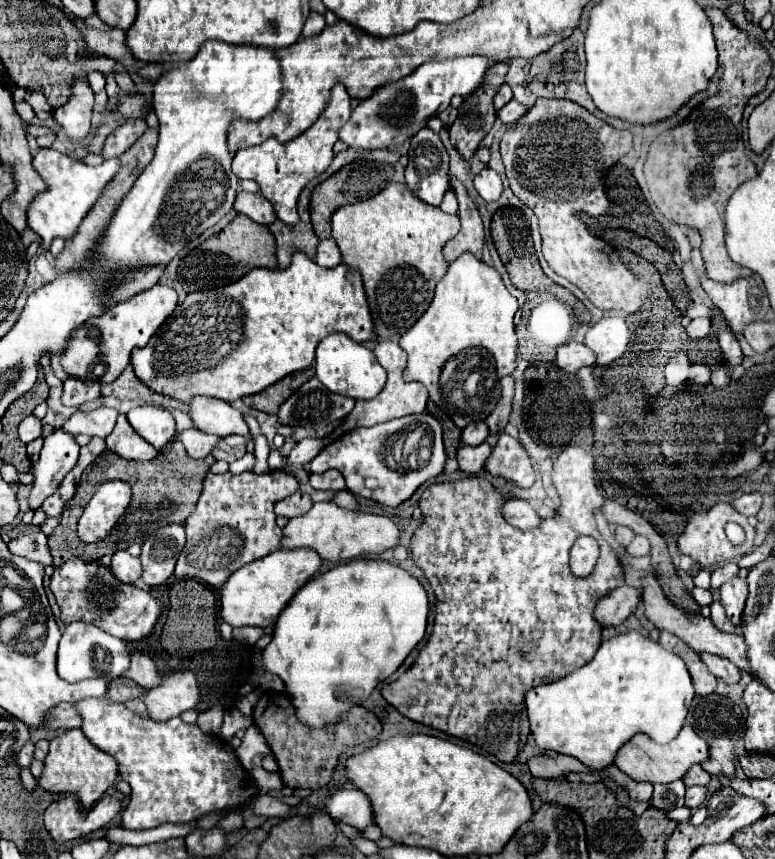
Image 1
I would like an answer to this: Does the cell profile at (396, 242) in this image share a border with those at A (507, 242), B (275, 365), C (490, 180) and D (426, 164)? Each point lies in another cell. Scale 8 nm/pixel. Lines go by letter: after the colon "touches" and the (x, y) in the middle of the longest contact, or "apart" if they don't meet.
A: apart
B: touches (366, 295)
C: apart
D: touches (418, 197)

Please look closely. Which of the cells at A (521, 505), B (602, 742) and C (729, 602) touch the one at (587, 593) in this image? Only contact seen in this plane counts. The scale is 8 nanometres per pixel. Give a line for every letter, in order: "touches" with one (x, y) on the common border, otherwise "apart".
A: touches (514, 525)
B: touches (561, 676)
C: apart

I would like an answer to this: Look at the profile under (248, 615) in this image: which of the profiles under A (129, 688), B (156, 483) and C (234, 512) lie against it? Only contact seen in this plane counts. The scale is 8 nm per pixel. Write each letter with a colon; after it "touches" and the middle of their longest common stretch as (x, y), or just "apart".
A: apart
B: apart
C: touches (247, 564)

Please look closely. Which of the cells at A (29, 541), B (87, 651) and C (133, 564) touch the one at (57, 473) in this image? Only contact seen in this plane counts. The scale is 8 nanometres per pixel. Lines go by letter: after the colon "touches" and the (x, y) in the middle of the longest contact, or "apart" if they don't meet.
A: apart
B: apart
C: apart

